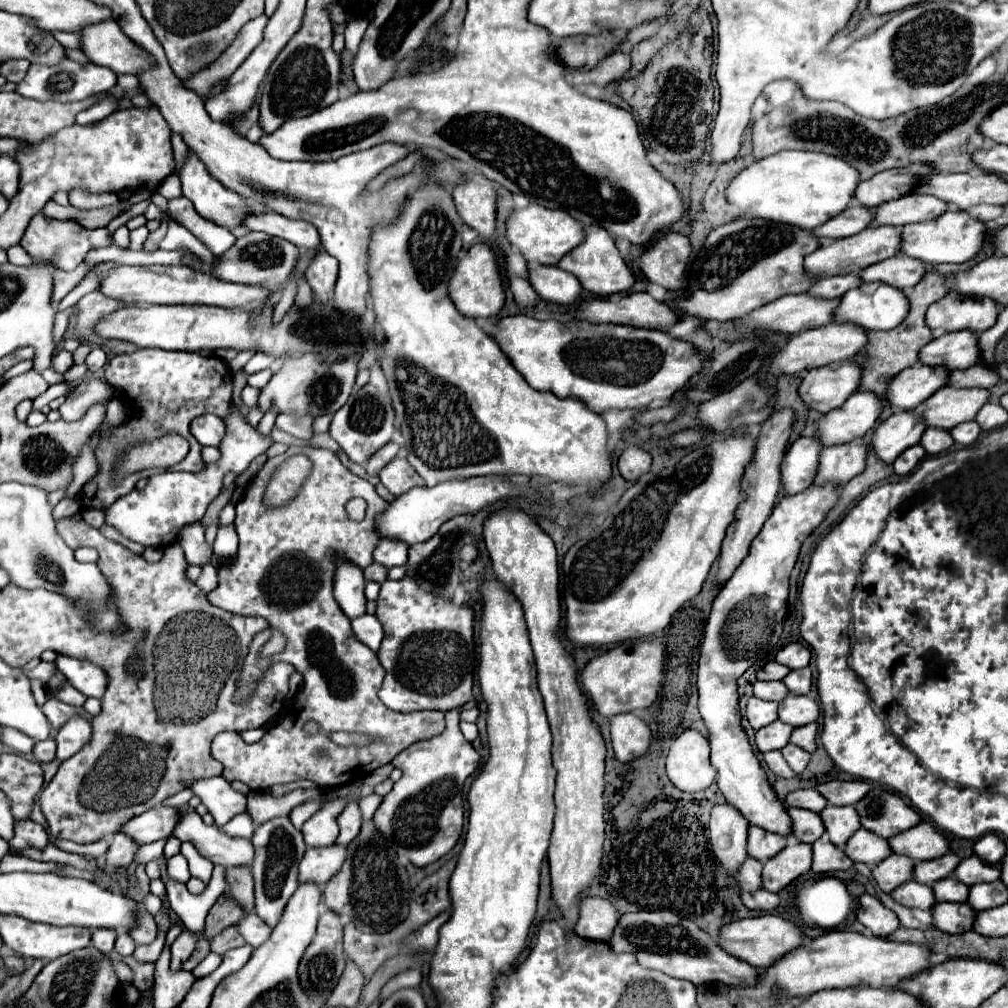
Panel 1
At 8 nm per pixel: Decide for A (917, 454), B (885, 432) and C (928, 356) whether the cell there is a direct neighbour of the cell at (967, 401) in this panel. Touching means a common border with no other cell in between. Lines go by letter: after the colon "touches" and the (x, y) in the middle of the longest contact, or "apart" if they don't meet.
A: apart
B: touches (921, 417)
C: apart

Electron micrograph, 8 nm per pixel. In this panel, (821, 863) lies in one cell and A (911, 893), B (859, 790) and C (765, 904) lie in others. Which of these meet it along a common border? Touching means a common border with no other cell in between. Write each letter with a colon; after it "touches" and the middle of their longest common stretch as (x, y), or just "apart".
A: apart
B: apart
C: apart

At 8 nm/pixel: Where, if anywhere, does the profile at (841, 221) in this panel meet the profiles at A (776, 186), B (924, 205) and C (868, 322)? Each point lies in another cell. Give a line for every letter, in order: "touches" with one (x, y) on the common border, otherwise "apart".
A: touches (832, 217)
B: touches (874, 217)
C: apart

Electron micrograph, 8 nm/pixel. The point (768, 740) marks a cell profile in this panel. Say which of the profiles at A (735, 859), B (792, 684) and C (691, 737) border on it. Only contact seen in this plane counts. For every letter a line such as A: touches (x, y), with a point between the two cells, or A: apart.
A: apart
B: apart
C: apart

